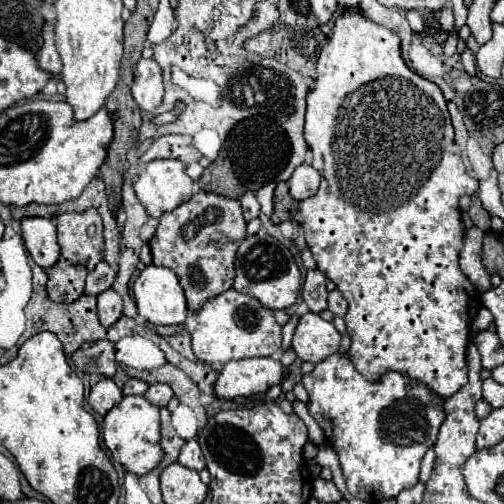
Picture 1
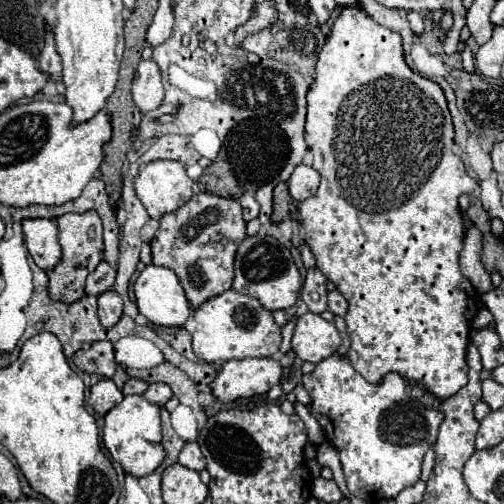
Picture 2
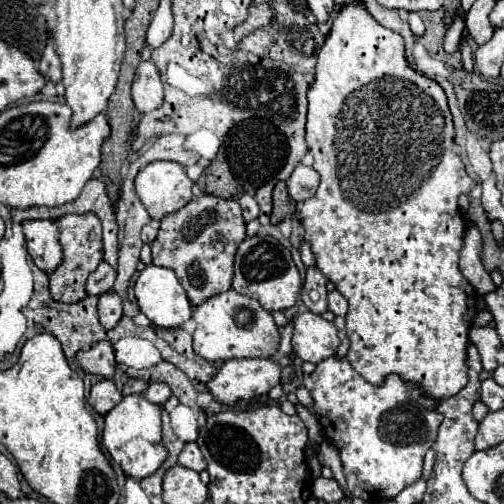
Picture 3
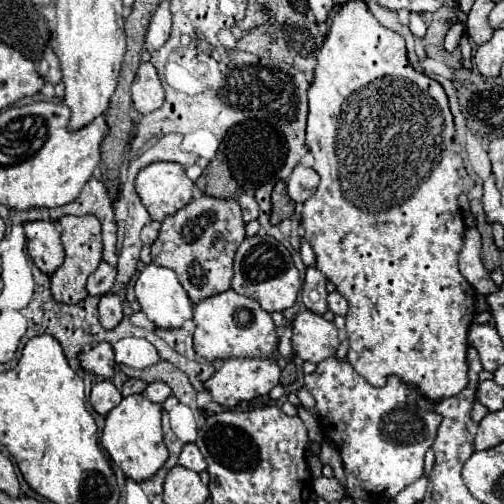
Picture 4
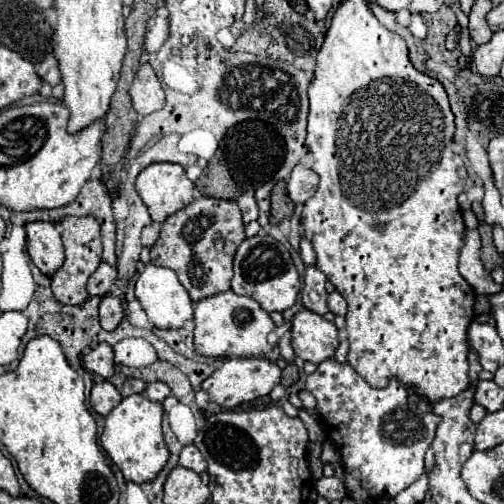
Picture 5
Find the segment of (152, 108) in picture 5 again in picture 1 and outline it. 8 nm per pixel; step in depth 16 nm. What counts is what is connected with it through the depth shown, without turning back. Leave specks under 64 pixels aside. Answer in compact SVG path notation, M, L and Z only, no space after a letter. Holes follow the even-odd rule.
M142 58L136 64L134 70L134 82L132 82L132 96L140 110L152 112L164 98L164 86L162 86L162 68L160 64L150 58Z

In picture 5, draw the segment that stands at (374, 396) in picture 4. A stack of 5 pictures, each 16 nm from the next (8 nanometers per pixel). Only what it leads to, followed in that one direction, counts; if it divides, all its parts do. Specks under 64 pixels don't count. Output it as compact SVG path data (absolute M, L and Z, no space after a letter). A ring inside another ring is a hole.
M328 358L318 364L316 372L306 376L306 390L316 398L316 416L320 418L328 436L340 448L346 474L346 490L354 500L376 502L380 498L394 498L424 474L424 454L430 448L440 416L432 412L432 402L418 396L412 388L406 388L396 378L390 378L388 386L372 388L350 364Z

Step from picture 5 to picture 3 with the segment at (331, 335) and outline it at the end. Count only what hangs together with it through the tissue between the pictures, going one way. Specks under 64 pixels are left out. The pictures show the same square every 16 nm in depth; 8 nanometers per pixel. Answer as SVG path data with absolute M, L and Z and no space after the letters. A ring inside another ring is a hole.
M304 312L296 316L292 350L298 358L318 364L324 358L334 356L338 346L340 338L332 322L324 320L320 314L314 312Z

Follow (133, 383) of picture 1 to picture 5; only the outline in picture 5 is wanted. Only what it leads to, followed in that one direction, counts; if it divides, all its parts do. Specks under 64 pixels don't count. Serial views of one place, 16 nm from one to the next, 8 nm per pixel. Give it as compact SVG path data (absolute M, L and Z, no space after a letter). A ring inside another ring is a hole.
M128 378L126 382L124 382L124 386L122 386L122 396L130 396L130 394L138 394L138 392L142 392L146 388L146 382L144 380L136 380L136 378Z

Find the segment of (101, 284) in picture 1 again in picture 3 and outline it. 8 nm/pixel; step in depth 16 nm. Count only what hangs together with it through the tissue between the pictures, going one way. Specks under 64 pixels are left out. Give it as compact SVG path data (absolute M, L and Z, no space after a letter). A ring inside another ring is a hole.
M102 260L98 264L98 268L88 276L88 280L86 280L86 292L90 296L100 296L100 294L112 290L114 280L116 280L116 270L108 262Z

